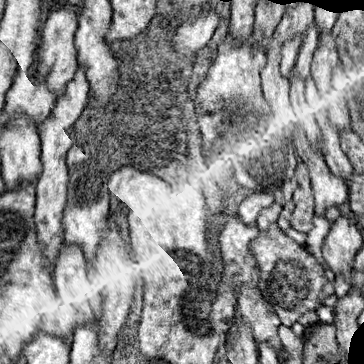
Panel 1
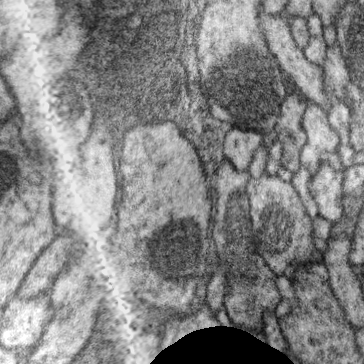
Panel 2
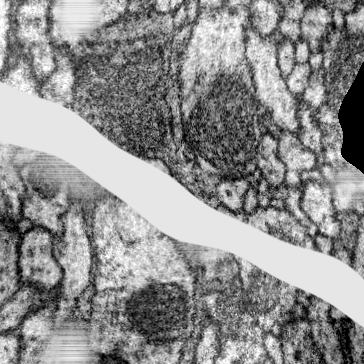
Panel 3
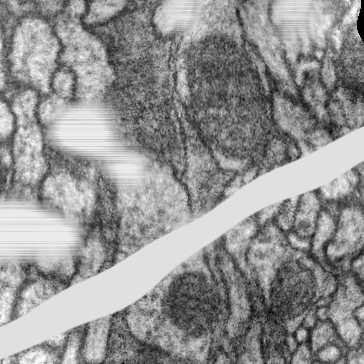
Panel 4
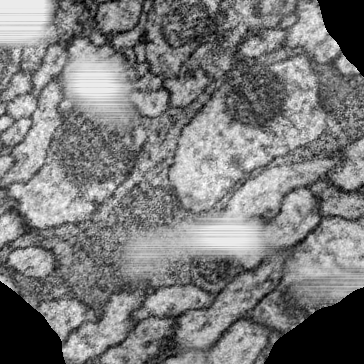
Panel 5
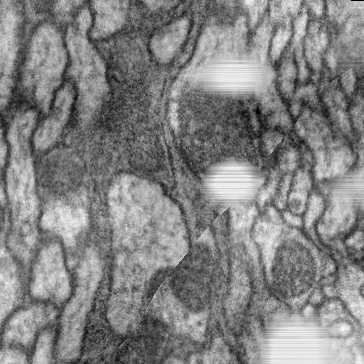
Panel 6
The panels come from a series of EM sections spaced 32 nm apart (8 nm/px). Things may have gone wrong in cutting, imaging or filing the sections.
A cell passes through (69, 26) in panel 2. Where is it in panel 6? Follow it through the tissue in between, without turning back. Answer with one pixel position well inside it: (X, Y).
(49, 133)

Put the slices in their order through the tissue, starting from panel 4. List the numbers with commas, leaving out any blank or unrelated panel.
4, 6, 1, 5, 3, 2

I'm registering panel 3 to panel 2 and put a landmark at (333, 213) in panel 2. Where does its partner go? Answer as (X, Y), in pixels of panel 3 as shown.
(332, 229)

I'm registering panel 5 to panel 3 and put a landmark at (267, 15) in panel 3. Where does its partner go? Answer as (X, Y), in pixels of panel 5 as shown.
(1, 168)

